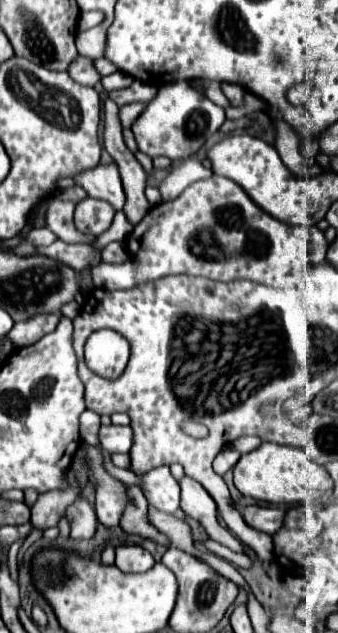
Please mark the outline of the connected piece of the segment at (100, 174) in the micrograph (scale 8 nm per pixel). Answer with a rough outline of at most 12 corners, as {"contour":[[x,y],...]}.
{"contour":[[116,163],[96,165],[74,175],[90,197],[124,207]]}

